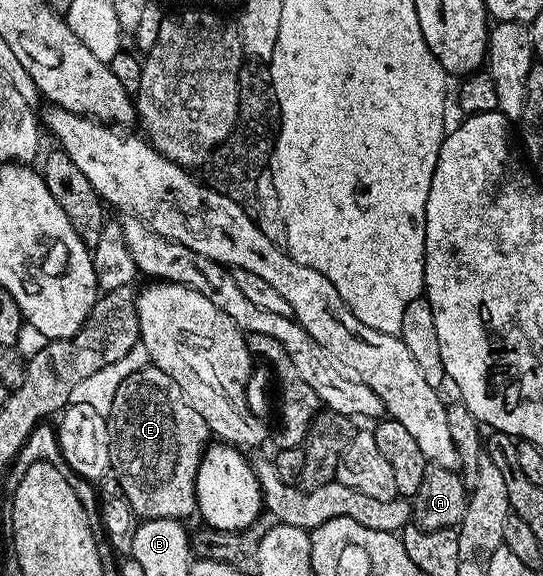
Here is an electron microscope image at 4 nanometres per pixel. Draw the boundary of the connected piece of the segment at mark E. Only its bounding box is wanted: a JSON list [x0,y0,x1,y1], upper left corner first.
[108,366,212,521]

